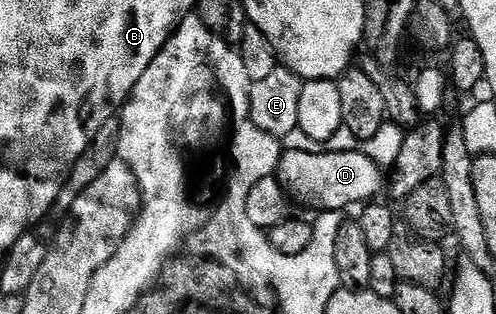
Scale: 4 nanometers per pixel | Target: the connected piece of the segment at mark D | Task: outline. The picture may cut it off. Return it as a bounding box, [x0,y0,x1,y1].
[275,149,383,212]

